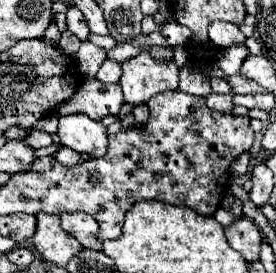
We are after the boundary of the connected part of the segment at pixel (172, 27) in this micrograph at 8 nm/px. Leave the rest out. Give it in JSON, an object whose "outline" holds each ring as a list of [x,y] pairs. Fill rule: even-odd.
{"outline":[[[175,20],[165,22],[165,24],[163,24],[163,28],[161,28],[161,34],[167,38],[167,42],[169,42],[171,46],[179,46],[179,44],[181,44],[181,46],[185,46],[185,44],[189,42],[189,38],[193,36],[189,28],[181,26],[181,24],[179,24],[179,22],[175,22]]]}

